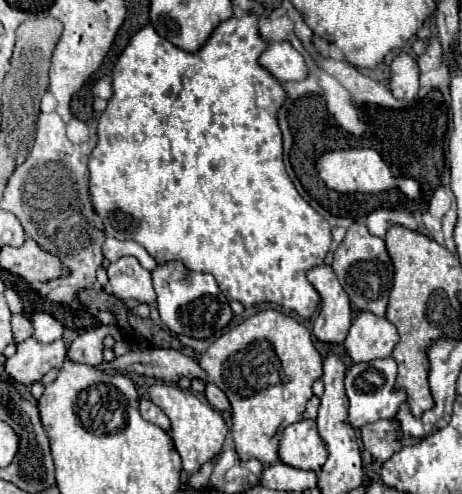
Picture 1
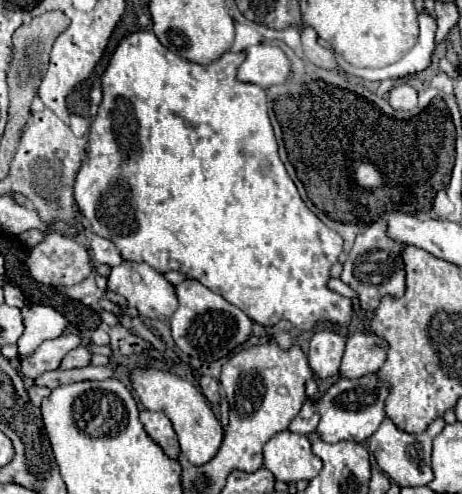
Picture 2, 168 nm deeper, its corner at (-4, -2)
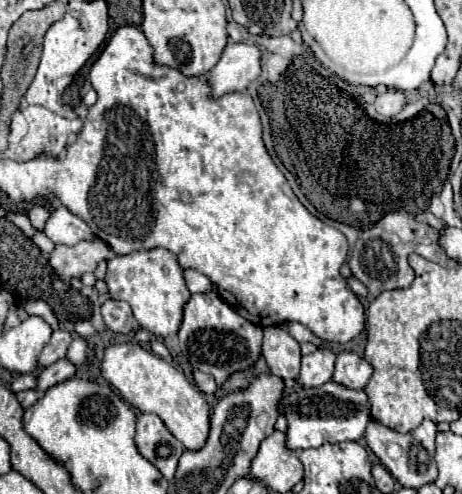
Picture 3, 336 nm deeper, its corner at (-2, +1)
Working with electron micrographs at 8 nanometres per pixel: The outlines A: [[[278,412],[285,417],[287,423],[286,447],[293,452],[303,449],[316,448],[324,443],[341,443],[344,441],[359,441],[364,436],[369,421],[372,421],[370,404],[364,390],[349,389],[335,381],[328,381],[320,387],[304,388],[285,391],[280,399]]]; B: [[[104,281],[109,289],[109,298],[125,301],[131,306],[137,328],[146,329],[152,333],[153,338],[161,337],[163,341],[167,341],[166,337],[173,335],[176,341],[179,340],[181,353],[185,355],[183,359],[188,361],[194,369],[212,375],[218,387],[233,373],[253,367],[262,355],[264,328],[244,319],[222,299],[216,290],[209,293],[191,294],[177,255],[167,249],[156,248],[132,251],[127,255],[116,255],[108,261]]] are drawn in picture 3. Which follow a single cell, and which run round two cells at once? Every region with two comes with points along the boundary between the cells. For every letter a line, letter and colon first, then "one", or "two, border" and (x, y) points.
A: one
B: two, border (192, 294), (183, 307), (182, 321), (176, 338)

